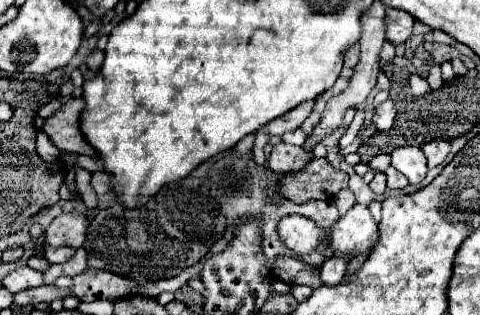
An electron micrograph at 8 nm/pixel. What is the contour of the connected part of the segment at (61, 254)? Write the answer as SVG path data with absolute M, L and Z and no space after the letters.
M49 245L45 247L45 257L49 263L65 263L75 255L75 249L63 247L63 249L51 249Z

